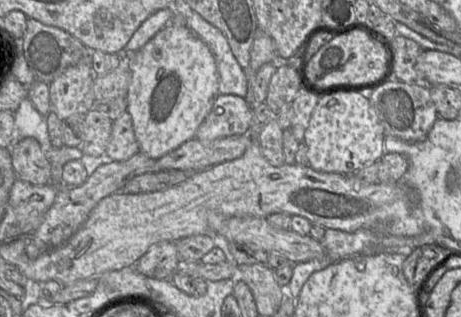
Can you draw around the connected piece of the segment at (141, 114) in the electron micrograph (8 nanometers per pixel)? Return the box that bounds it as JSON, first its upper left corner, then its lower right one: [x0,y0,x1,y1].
[126,24,220,159]

